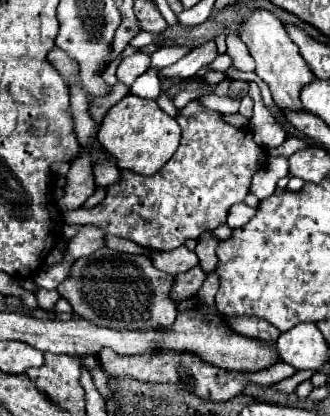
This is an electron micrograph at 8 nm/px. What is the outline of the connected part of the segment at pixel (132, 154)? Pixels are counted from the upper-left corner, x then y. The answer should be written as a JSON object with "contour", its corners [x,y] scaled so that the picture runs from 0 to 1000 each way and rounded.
{"contour":[[[388,226],[321,269],[297,317],[297,341],[352,385],[358,404],[461,423],[527,375],[545,351],[545,303],[473,250],[473,240]]]}

